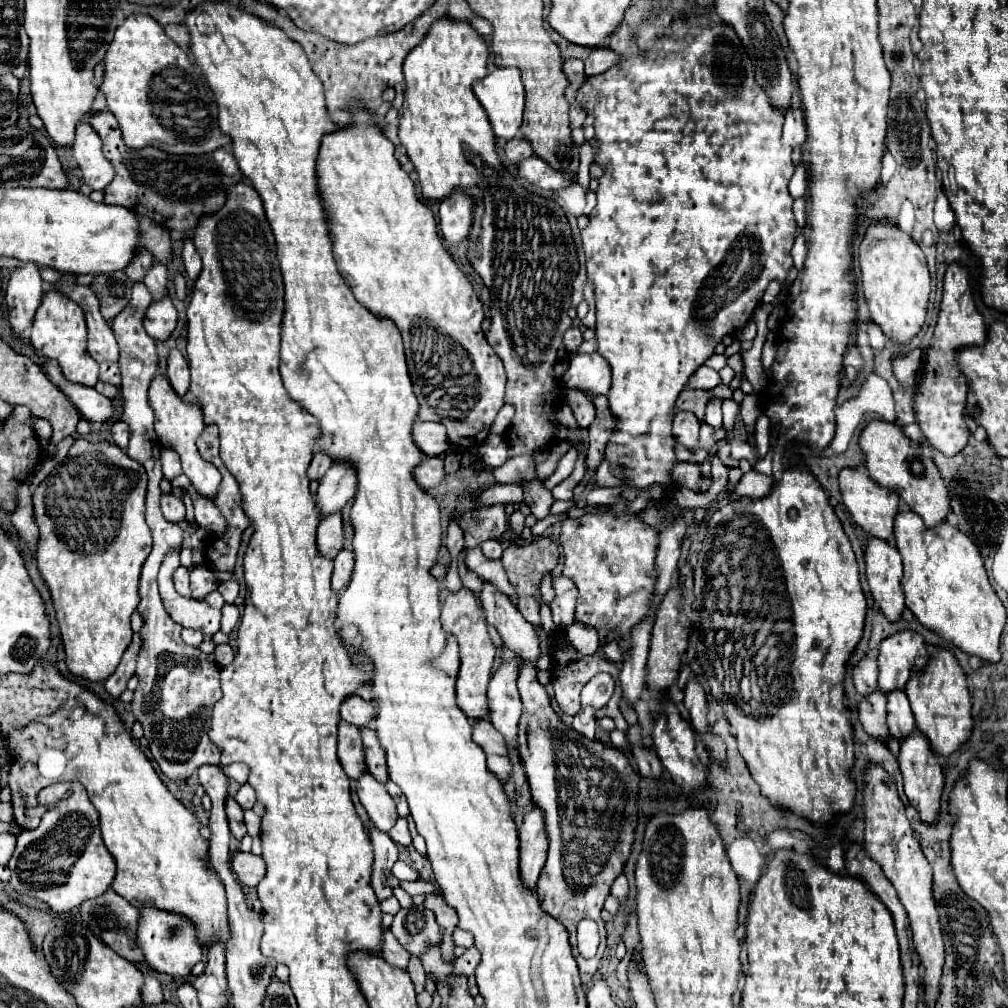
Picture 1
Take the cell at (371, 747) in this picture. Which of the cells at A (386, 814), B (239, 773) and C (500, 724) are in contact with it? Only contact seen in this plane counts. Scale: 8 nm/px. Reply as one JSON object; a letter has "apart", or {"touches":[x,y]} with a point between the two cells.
{"A":{"touches":[375,778]},"B":"apart","C":"apart"}

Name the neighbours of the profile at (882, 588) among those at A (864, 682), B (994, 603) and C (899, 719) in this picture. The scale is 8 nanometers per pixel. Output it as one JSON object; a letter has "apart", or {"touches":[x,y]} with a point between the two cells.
{"A":"apart","B":{"touches":[902,571]},"C":"apart"}

